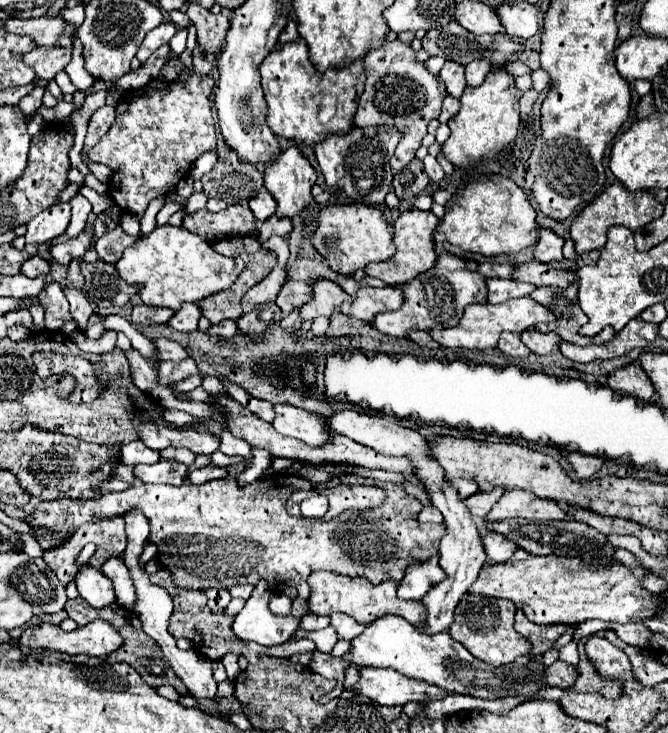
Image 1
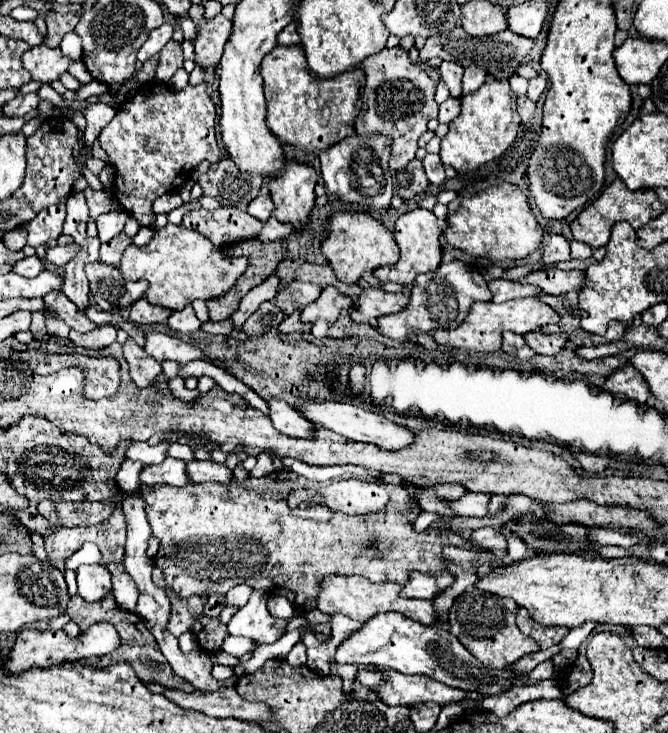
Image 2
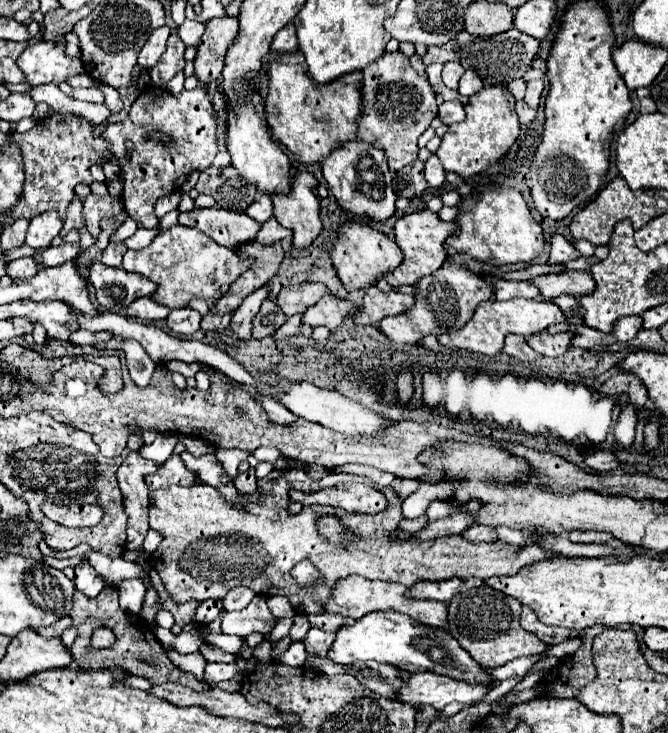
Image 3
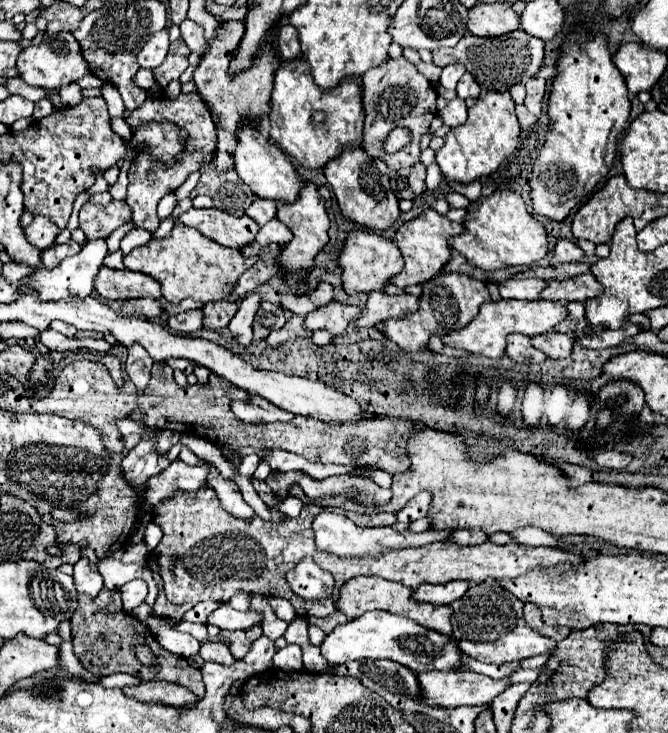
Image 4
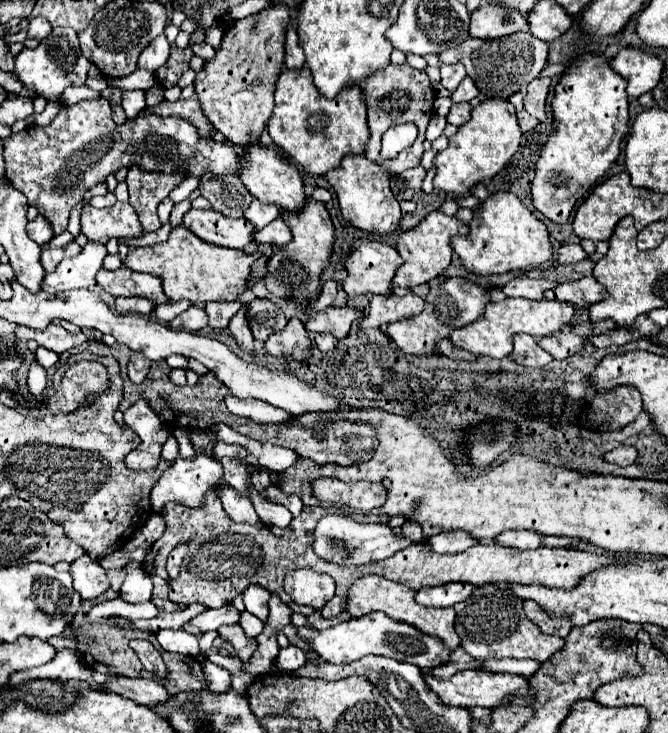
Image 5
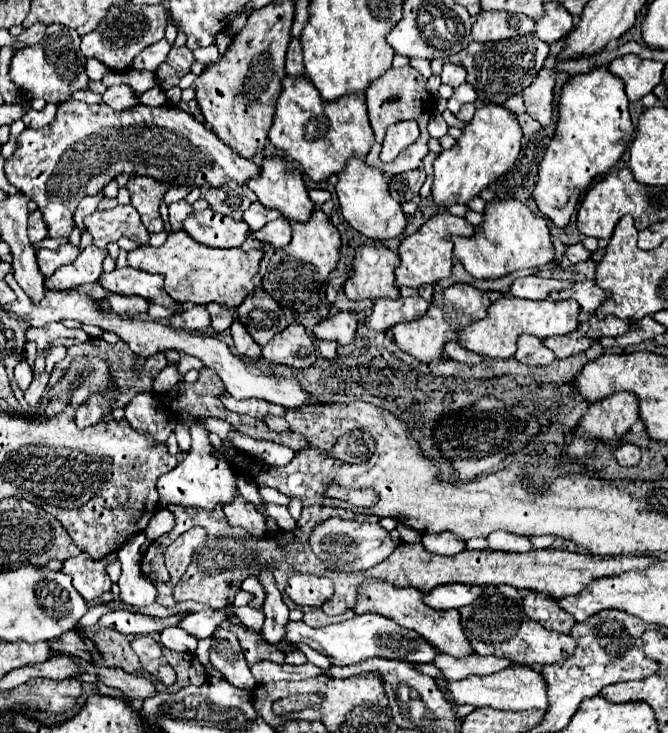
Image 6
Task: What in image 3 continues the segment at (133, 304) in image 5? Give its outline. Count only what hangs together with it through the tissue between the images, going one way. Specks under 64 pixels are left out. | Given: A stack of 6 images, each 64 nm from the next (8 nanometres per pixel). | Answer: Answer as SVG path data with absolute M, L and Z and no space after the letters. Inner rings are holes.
M140 298L140 300L134 300L132 304L128 304L126 308L126 314L130 318L140 318L140 320L148 320L148 322L154 322L154 320L162 320L168 316L168 308L164 304L158 304L156 300L152 298Z

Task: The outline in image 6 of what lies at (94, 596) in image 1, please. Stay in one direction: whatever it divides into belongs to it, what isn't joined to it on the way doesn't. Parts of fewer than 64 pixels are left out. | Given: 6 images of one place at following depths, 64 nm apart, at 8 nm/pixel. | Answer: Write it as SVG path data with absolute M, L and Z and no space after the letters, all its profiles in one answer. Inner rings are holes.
M82 552L82 554L74 556L74 558L64 560L62 572L72 576L74 588L84 596L84 600L92 602L92 600L100 598L104 592L110 590L112 580L106 574L106 566L110 562L114 562L114 560L116 560L116 554L94 560L92 556Z

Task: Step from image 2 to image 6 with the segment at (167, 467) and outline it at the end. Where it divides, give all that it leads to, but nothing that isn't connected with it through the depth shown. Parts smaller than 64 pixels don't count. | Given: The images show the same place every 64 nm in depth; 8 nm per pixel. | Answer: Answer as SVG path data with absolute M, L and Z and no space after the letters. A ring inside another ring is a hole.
M194 424L190 428L192 434L192 448L190 452L180 460L180 464L160 476L156 488L160 494L160 506L170 506L170 504L180 504L180 506L194 506L194 508L214 508L218 504L226 506L230 504L236 496L238 496L238 486L236 486L236 476L232 472L232 468L228 464L224 464L224 460L216 460L210 456L212 452L212 444L208 442L208 432L204 430L204 426Z

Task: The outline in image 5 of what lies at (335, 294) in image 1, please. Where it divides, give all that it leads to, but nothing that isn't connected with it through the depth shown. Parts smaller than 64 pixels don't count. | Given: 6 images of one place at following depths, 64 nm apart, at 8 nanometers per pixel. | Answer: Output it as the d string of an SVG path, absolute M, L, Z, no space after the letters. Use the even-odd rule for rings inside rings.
M328 308L326 312L320 312L314 316L308 324L306 330L310 334L330 334L338 340L346 338L350 334L350 326L354 320L360 318L358 310L352 308Z

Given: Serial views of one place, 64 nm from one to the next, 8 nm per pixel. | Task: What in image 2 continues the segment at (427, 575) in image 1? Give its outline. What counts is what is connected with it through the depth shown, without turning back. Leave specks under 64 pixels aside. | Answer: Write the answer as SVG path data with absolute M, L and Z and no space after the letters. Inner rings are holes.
M416 572L416 576L412 576L412 580L408 580L408 584L402 588L400 594L404 598L434 600L452 584L454 584L454 576L450 572L444 572L440 576L420 576L420 572Z

